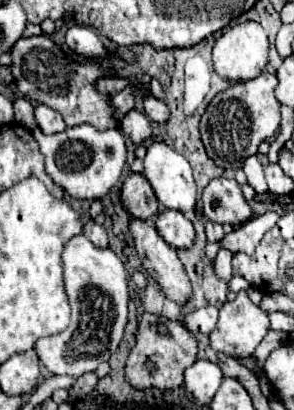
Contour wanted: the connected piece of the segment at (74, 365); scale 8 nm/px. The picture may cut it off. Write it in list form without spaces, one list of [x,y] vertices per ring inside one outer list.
[[[84,235],[72,237],[62,253],[64,259],[64,283],[68,301],[72,307],[70,327],[58,335],[42,337],[36,343],[38,359],[52,375],[68,375],[78,379],[84,373],[96,371],[102,361],[108,361],[116,353],[124,327],[128,323],[128,275],[122,259],[112,249],[94,247]]]

